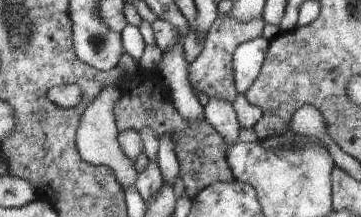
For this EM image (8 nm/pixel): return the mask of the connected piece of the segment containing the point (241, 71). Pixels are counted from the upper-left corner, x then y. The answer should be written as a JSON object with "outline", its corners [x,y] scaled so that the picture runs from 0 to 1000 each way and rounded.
{"outline":[[[717,166],[670,198],[648,235],[643,263],[645,373],[662,438],[679,438],[684,410],[717,355],[742,217],[745,189],[740,189],[740,175]]]}

